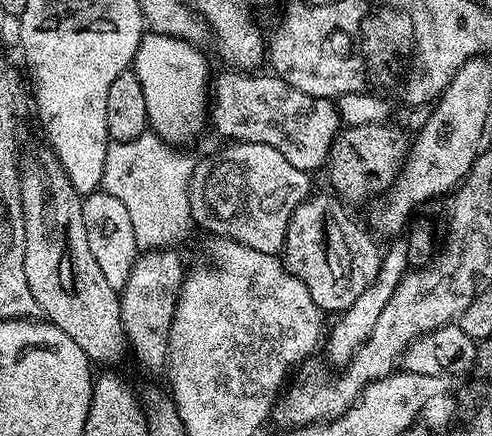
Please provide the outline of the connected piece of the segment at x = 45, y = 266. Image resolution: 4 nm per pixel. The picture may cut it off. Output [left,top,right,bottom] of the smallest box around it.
[21,151,128,366]

